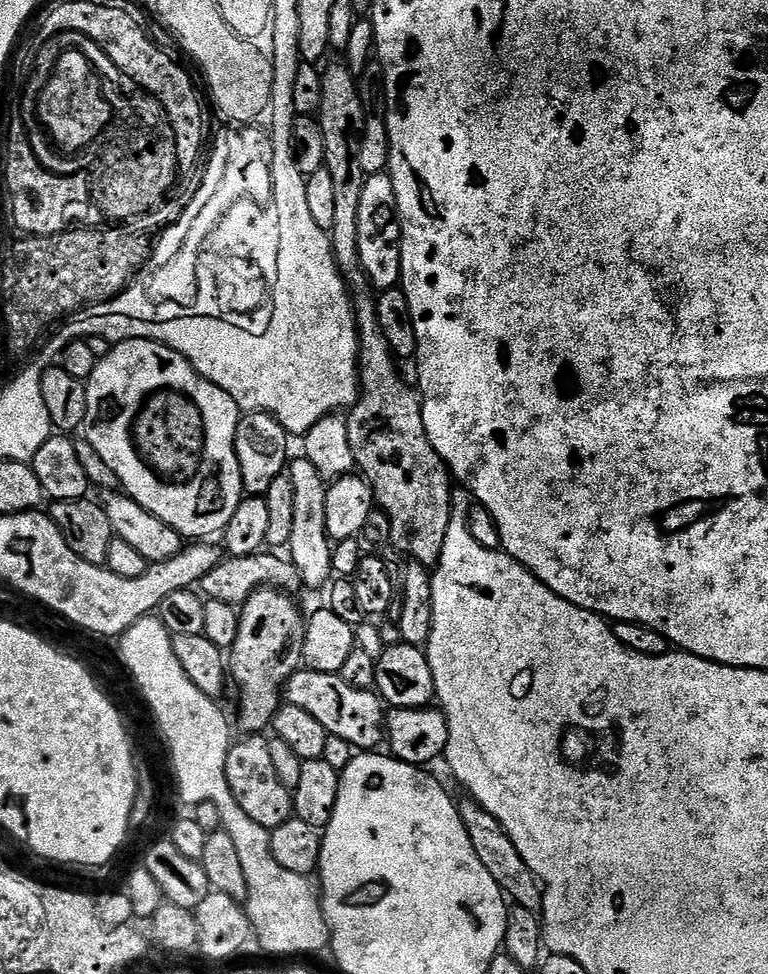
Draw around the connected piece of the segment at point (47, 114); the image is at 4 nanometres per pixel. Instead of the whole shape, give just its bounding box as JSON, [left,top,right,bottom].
[38,51,110,154]

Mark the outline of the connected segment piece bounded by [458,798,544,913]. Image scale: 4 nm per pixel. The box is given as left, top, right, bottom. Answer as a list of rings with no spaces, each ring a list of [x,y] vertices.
[[[464,798],[464,801],[461,799],[458,807],[462,822],[466,826],[466,834],[470,834],[470,843],[474,845],[474,854],[478,854],[478,858],[482,858],[482,866],[486,866],[486,870],[490,870],[490,878],[494,878],[494,882],[498,882],[505,897],[513,905],[520,905],[526,910],[539,913],[544,907],[544,885],[540,883],[534,870],[530,870],[530,866],[526,866],[526,862],[522,862],[522,854],[518,854],[518,846],[514,846],[514,842],[510,842],[510,834],[506,834],[502,822],[498,822],[498,818],[494,818],[494,814],[487,812],[474,799]]]

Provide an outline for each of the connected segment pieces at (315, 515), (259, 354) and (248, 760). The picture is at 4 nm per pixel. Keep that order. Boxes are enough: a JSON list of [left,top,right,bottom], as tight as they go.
[[286,458,333,588],[86,98,360,434],[226,734,293,830]]

